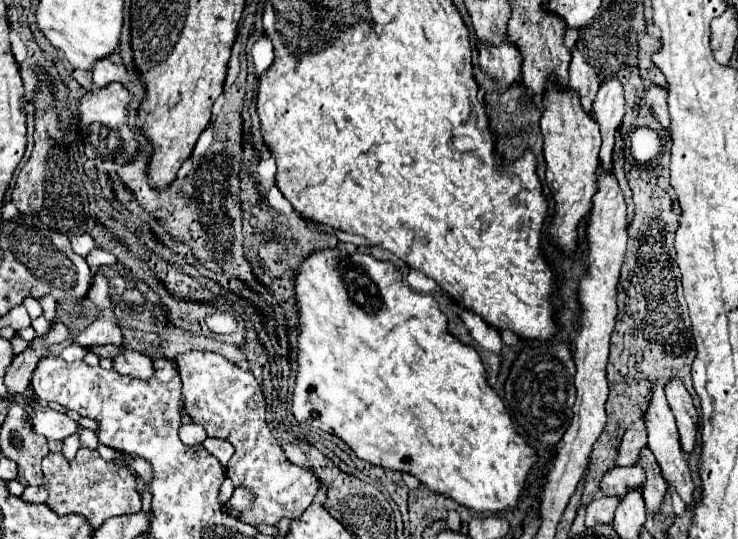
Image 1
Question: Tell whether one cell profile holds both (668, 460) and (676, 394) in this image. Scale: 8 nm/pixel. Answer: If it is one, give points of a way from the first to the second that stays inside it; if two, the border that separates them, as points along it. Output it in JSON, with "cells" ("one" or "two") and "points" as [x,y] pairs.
{"cells":"two","points":[[665,383],[664,390],[667,403],[675,416],[680,442],[682,443],[683,451],[687,455]]}

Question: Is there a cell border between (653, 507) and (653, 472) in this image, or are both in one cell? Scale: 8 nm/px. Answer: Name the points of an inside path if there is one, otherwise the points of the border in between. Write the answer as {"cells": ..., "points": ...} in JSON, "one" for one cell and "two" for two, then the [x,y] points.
{"cells":"one","points":[[651,490]]}

